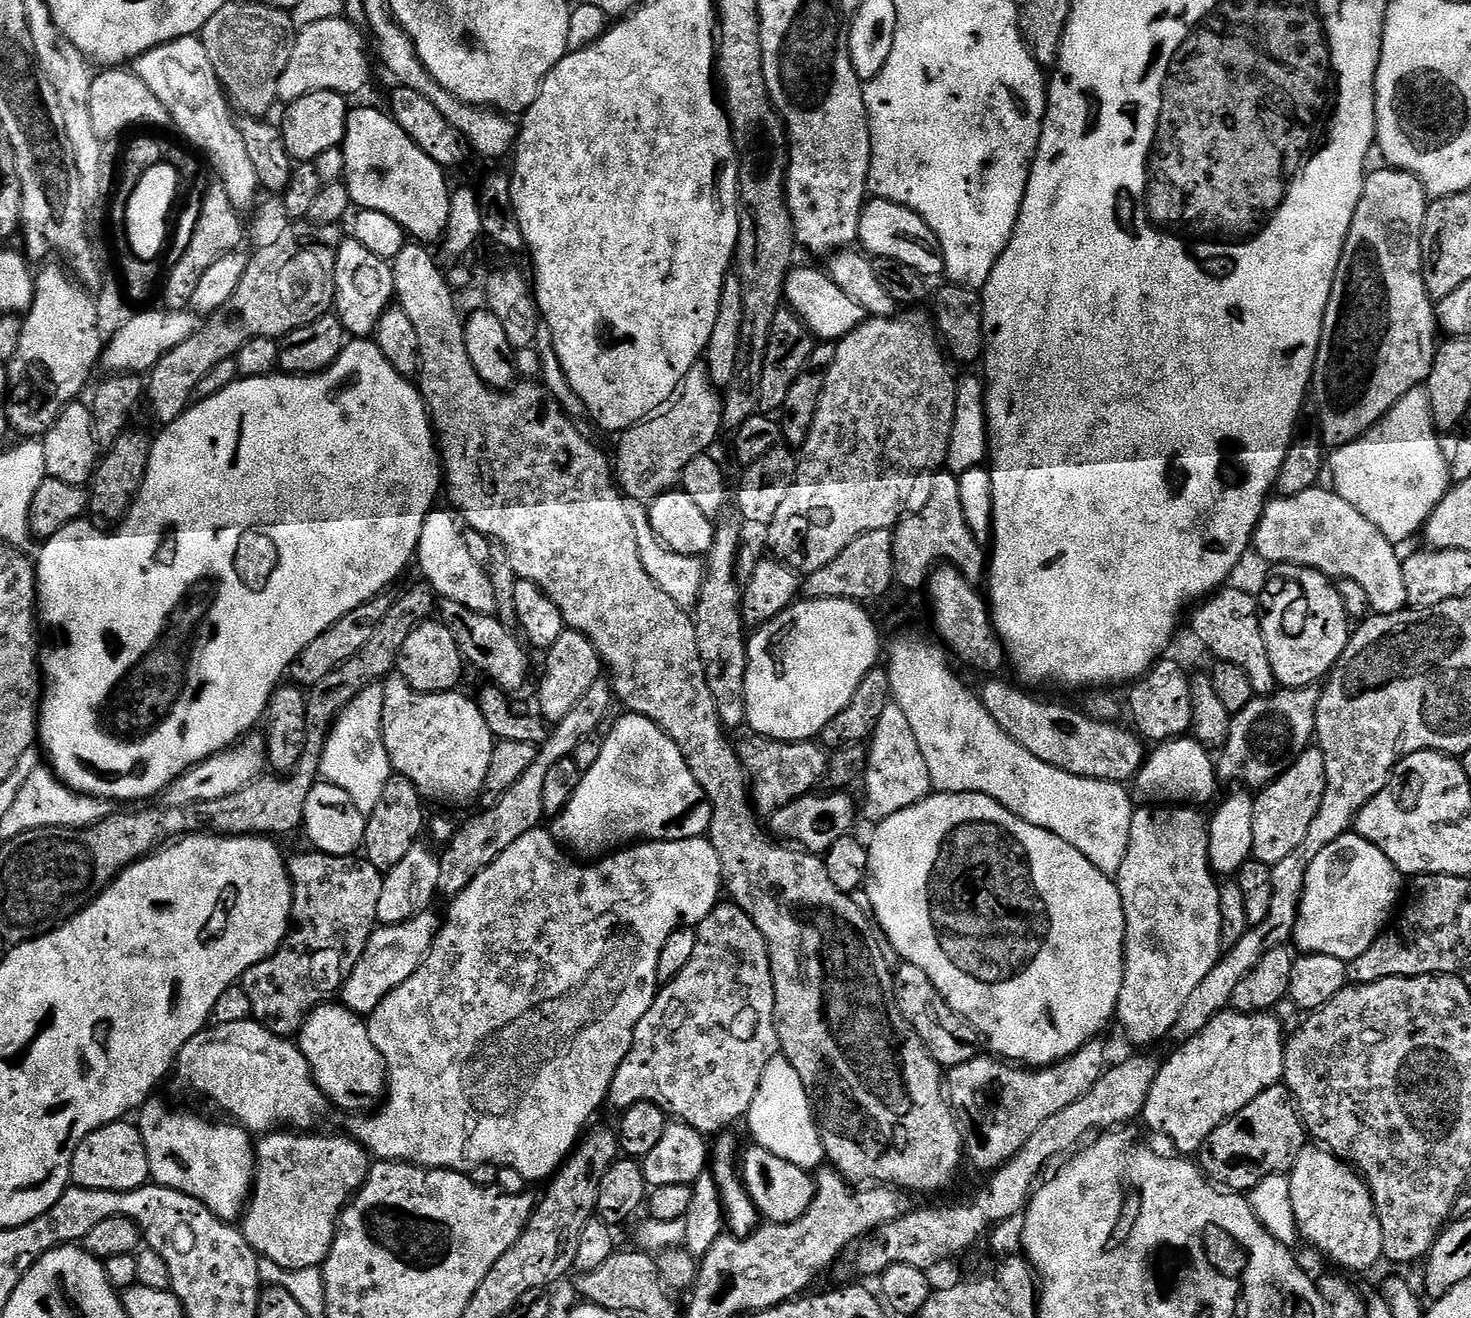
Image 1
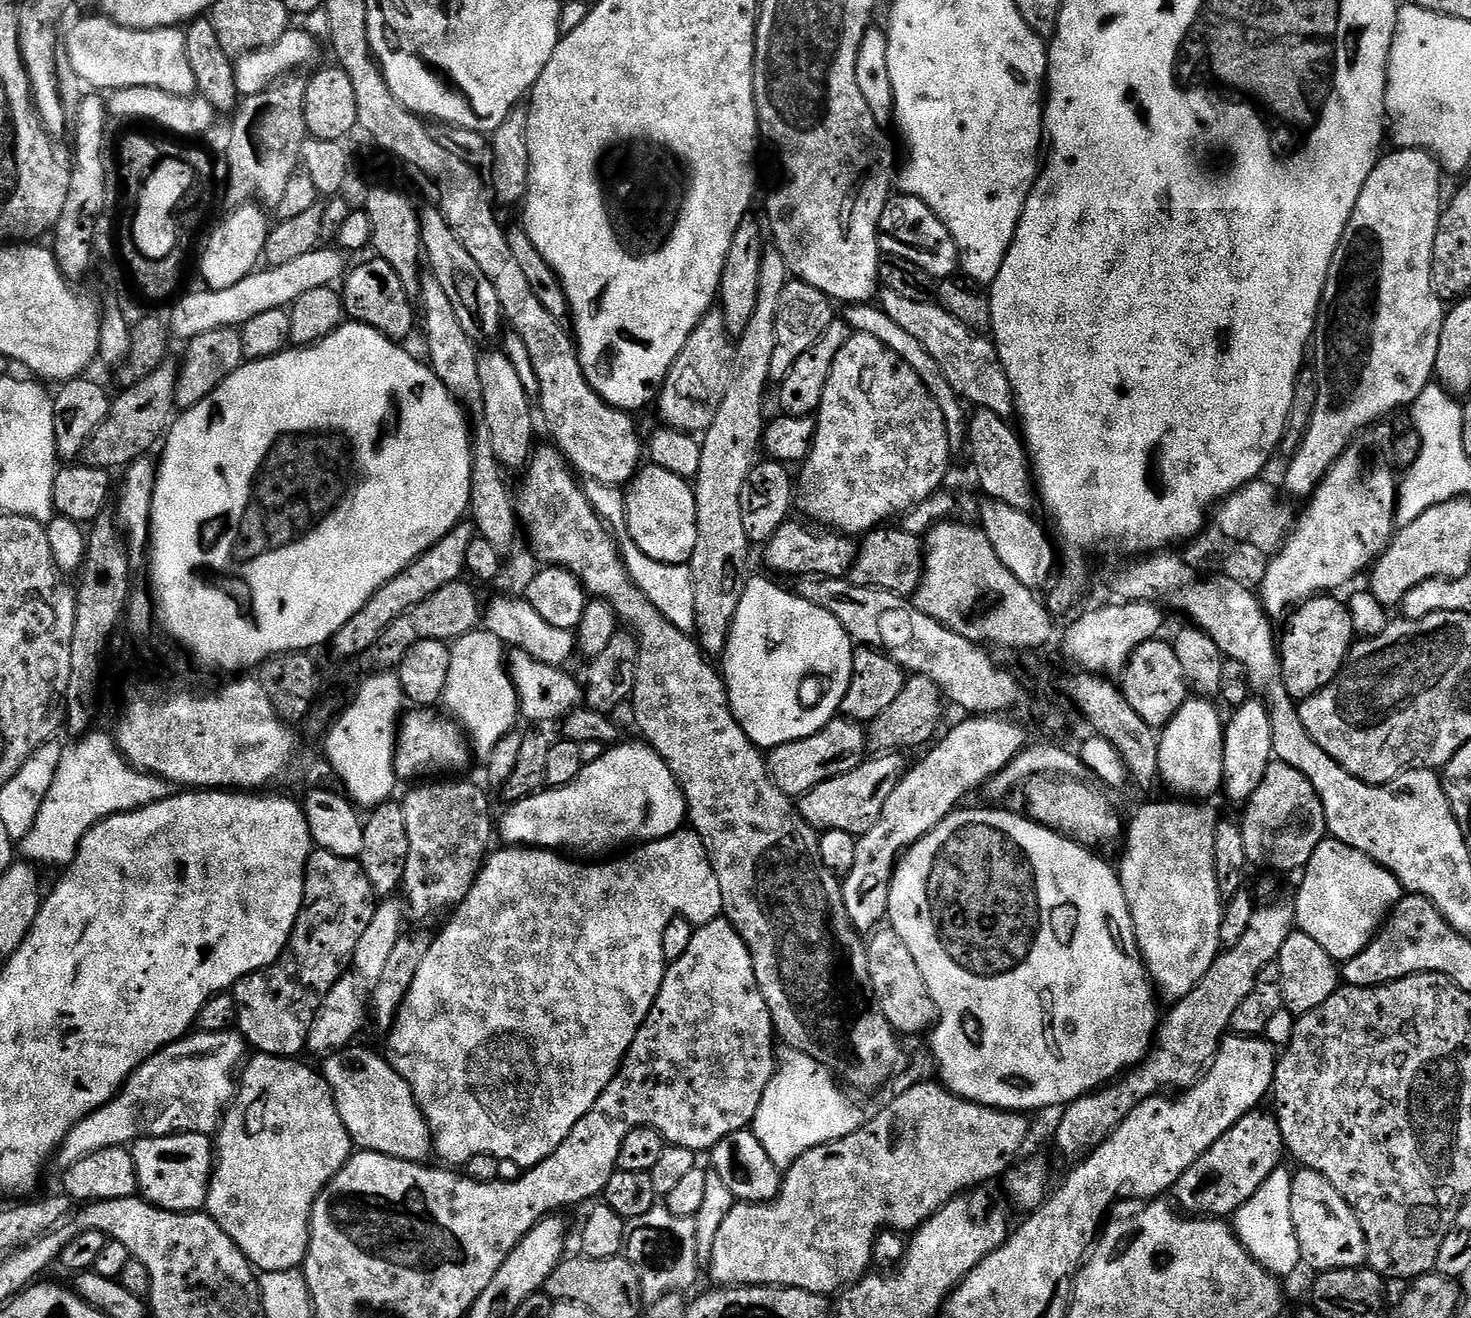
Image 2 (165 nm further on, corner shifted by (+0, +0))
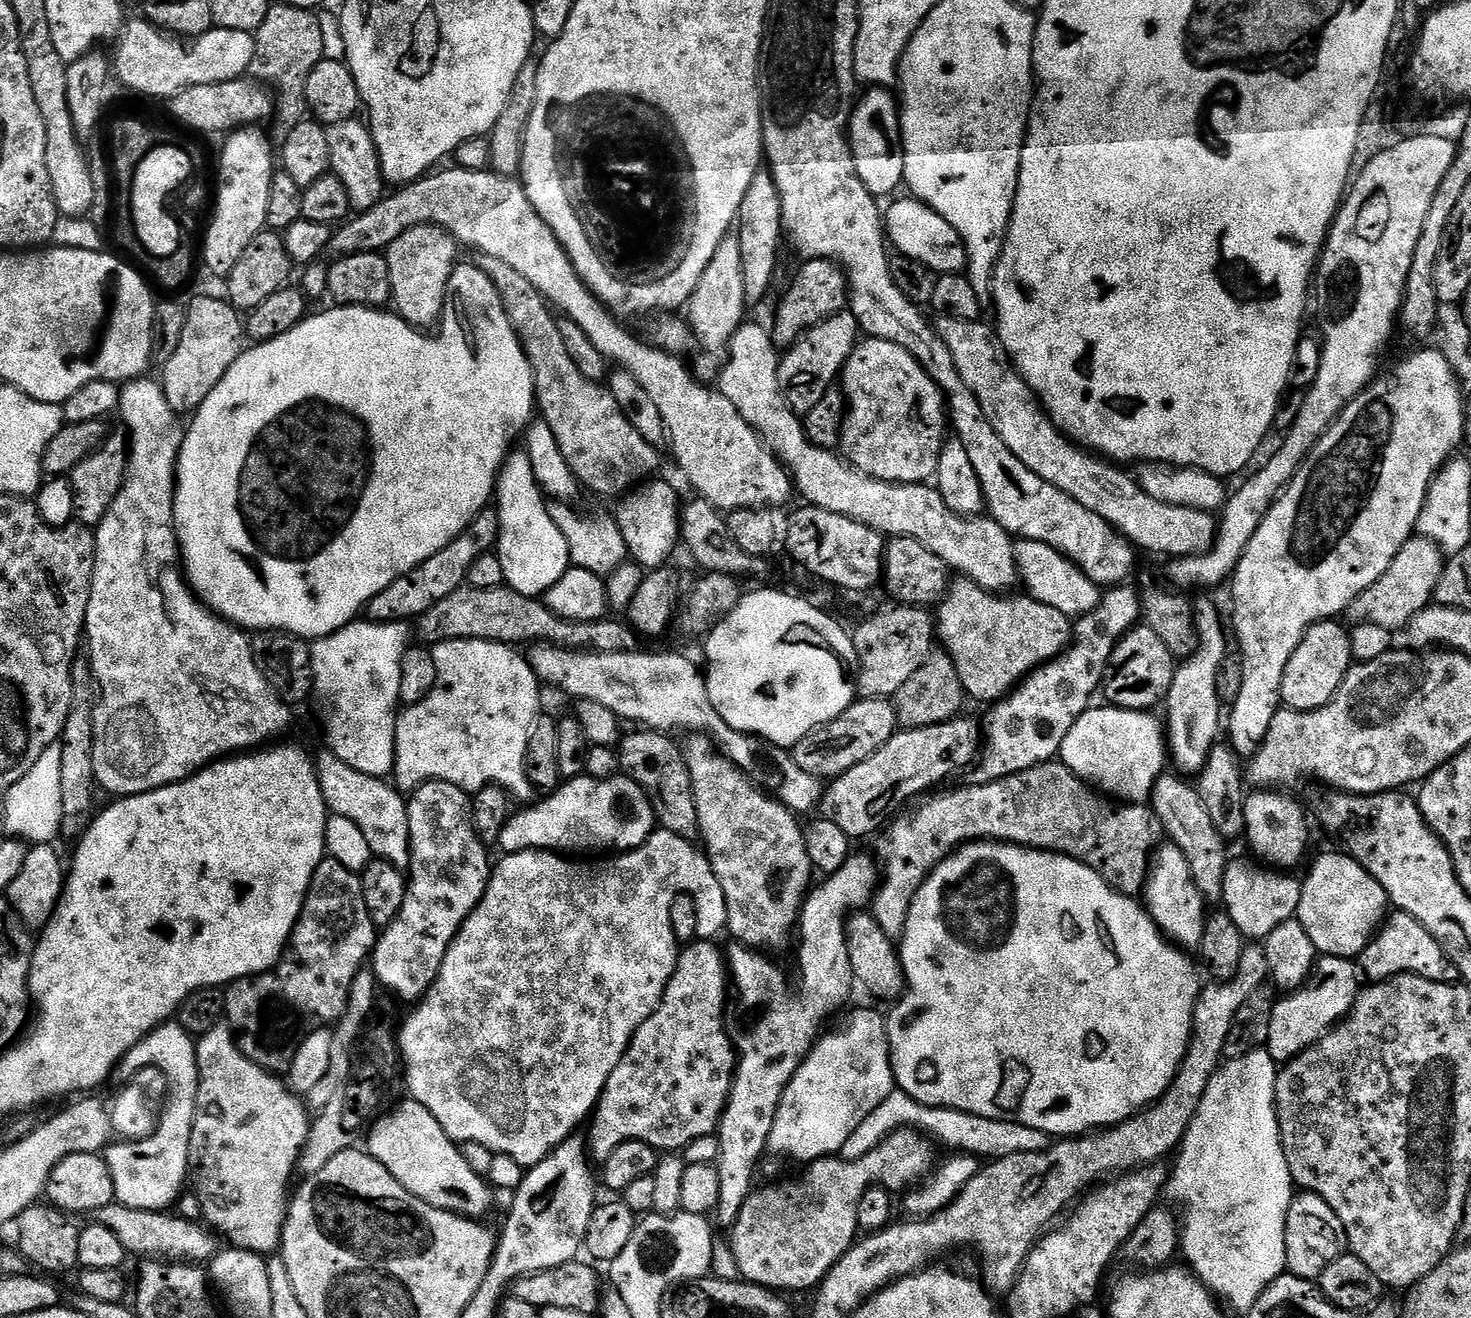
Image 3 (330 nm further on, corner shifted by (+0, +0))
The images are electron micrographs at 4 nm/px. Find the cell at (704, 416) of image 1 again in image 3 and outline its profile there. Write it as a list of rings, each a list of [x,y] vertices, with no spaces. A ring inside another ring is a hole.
[[[730,234],[722,242],[722,246],[718,246],[718,254],[710,260],[708,272],[702,274],[700,286],[696,288],[692,299],[686,305],[686,319],[691,327],[696,347],[694,352],[694,357],[696,356],[694,375],[701,382],[719,381],[724,365],[728,362],[728,348],[732,345],[732,339],[736,331],[740,329],[740,325],[745,323],[744,308],[747,309],[749,307],[749,302],[746,298],[746,285],[742,274],[742,246],[740,245],[740,238],[739,235]]]

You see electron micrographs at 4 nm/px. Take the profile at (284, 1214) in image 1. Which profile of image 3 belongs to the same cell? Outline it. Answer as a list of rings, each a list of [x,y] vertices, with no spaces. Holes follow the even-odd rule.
[[[222,1022],[218,1026],[214,1026],[214,1030],[210,1030],[206,1035],[196,1040],[196,1062],[194,1068],[195,1071],[200,1071],[200,1084],[197,1083],[195,1085],[196,1117],[194,1118],[194,1126],[190,1134],[188,1167],[194,1173],[194,1180],[196,1176],[194,1195],[200,1200],[200,1210],[203,1219],[206,1221],[207,1227],[215,1230],[223,1239],[225,1236],[229,1240],[227,1241],[229,1245],[256,1252],[265,1258],[271,1257],[279,1249],[280,1239],[284,1234],[284,1223],[288,1217],[288,1205],[290,1203],[290,1189],[293,1187],[292,1175],[294,1177],[297,1175],[298,1165],[310,1143],[312,1134],[310,1109],[297,1093],[289,1089],[287,1083],[279,1075],[267,1072],[264,1068],[259,1068],[254,1061],[244,1056],[244,1051],[240,1049],[240,1045],[227,1023]]]

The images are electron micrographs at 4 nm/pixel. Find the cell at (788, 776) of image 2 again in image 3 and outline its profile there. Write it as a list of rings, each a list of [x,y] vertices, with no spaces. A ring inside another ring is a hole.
[[[860,698],[827,725],[826,731],[820,734],[825,736],[817,735],[795,745],[794,755],[798,766],[802,766],[806,774],[815,776],[821,782],[831,782],[846,774],[846,770],[854,770],[854,766],[866,762],[879,748],[886,746],[886,742],[890,742],[897,731],[896,705],[892,700]]]

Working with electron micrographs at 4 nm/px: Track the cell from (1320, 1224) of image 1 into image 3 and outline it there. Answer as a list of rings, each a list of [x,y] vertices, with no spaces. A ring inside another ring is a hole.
[[[1301,1191],[1293,1199],[1286,1222],[1287,1271],[1304,1280],[1319,1281],[1320,1275],[1337,1258],[1345,1255],[1348,1235],[1334,1210],[1318,1194]]]

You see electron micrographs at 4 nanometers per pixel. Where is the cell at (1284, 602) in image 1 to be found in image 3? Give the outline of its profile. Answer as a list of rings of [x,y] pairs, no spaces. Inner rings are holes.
[[[1335,619],[1322,620],[1304,636],[1304,641],[1294,650],[1290,666],[1286,666],[1284,681],[1280,687],[1283,703],[1293,712],[1316,712],[1325,708],[1336,696],[1336,691],[1348,676],[1354,661],[1350,650],[1350,632],[1336,624]]]

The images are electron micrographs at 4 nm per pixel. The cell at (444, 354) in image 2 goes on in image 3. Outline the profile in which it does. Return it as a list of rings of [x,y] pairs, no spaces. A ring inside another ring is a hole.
[[[423,224],[406,230],[402,238],[394,238],[394,242],[386,249],[392,286],[391,307],[395,315],[402,317],[413,328],[432,330],[440,324],[444,314],[444,304],[448,300],[448,283],[458,268],[456,248],[458,249],[458,241],[446,229],[439,228],[437,224]]]

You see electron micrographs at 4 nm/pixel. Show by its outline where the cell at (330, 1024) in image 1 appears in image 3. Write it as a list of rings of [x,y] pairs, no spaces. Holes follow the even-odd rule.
[[[404,1098],[389,1116],[381,1115],[370,1131],[366,1145],[368,1155],[382,1162],[392,1177],[406,1186],[410,1194],[422,1198],[422,1202],[430,1202],[430,1206],[438,1206],[438,1210],[467,1216],[470,1220],[480,1220],[491,1210],[494,1192],[489,1181],[470,1170],[461,1145],[438,1126],[438,1118],[434,1118],[422,1102]]]

